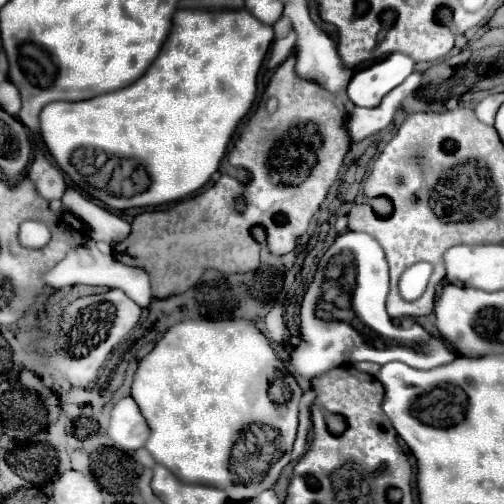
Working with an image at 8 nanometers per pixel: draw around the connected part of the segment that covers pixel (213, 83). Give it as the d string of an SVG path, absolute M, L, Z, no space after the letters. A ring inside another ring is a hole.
M177 10L173 14L171 32L147 72L127 88L101 94L83 102L51 102L39 114L41 138L57 162L57 166L89 196L101 200L113 210L127 210L137 206L161 206L183 200L199 190L211 174L219 168L225 148L235 132L239 120L249 112L257 92L257 72L273 42L273 28L261 24L247 10ZM77 148L103 150L109 156L133 158L149 172L151 184L145 192L131 198L117 198L89 184L81 184L81 174L71 166L69 158Z

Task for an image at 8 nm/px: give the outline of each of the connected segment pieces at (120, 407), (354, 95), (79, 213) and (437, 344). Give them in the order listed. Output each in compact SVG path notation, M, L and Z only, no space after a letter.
M131 396L121 398L111 410L109 438L119 450L137 450L149 438L149 428Z
M391 54L373 66L359 70L353 74L347 96L355 106L375 108L381 98L399 86L411 72L413 72L415 60L411 60L405 54Z
M67 188L63 196L63 210L77 216L83 224L87 224L89 236L93 240L103 240L107 244L117 244L123 238L129 236L131 226L123 218L111 214L109 210L101 208L99 204L93 204L89 198L85 198L75 188Z
M365 232L341 234L319 260L317 274L303 296L299 334L305 334L307 340L293 350L291 368L337 368L363 360L375 364L399 360L413 368L429 370L453 362L457 352L443 338L431 336L419 324L411 328L393 324L385 312L387 292L389 272L379 242Z

